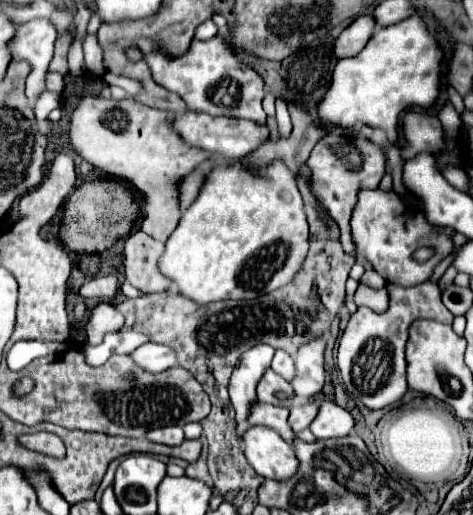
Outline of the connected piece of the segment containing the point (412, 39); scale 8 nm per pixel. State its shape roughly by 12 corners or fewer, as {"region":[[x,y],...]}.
{"region":[[421,16],[337,60],[325,124],[381,128],[439,96],[441,56]]}

